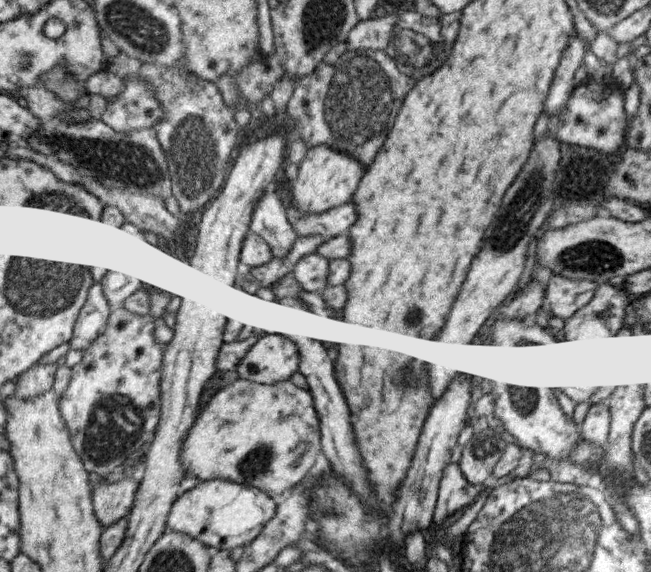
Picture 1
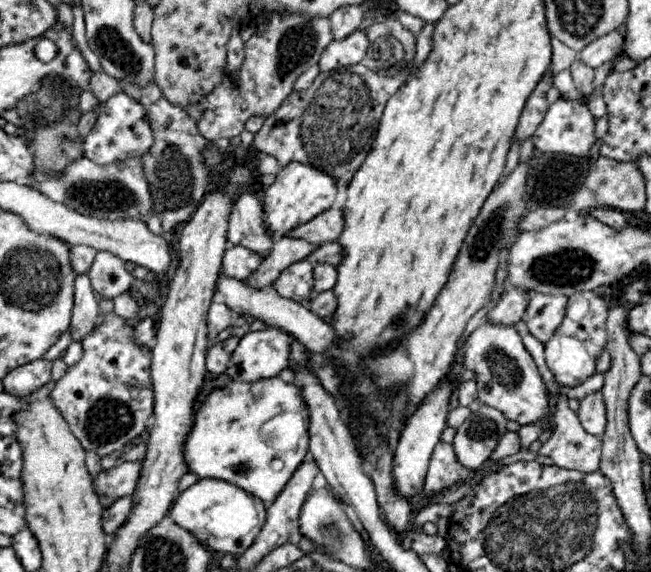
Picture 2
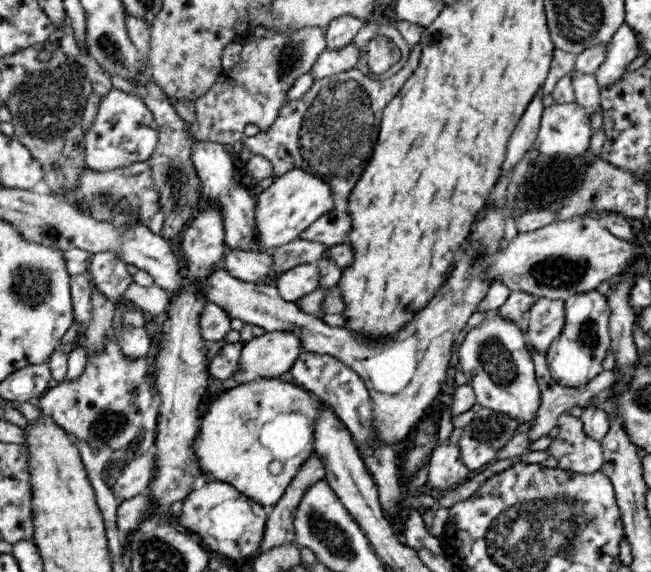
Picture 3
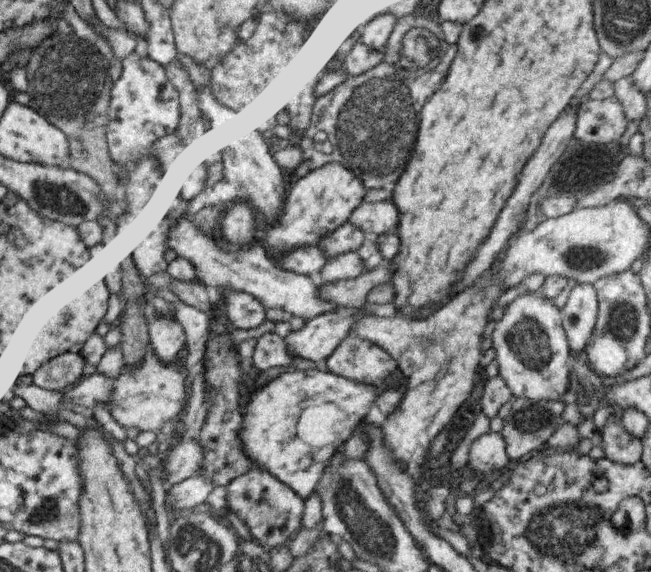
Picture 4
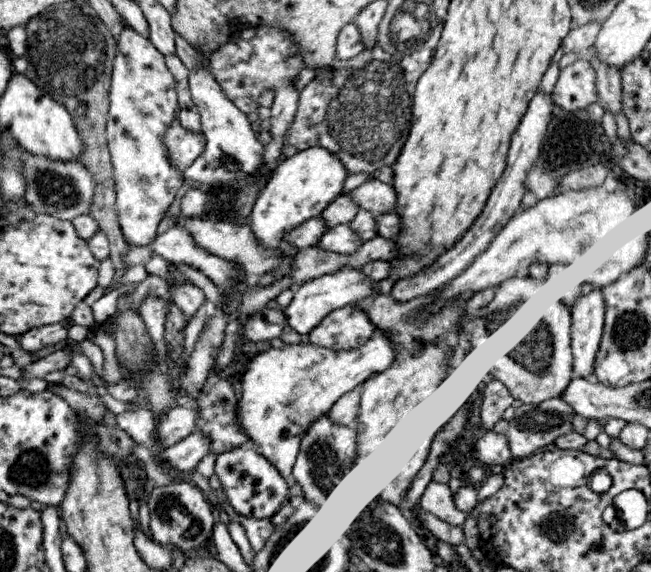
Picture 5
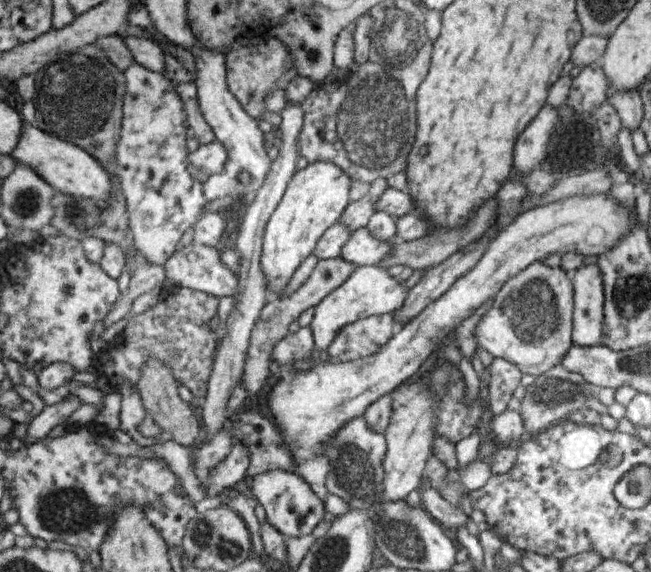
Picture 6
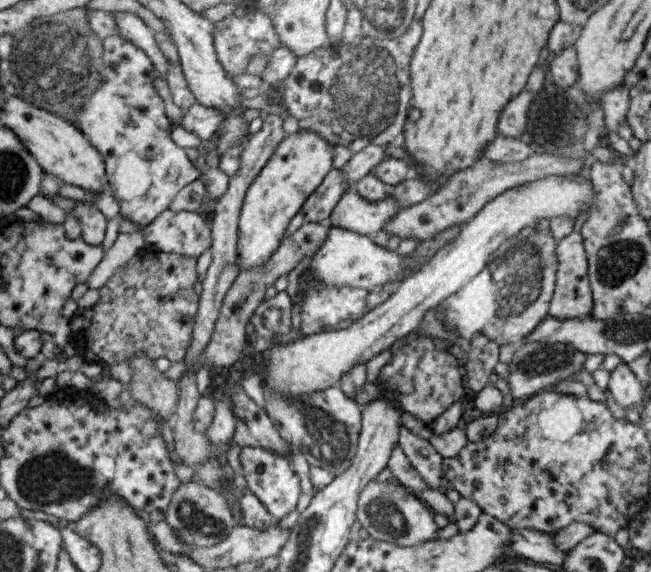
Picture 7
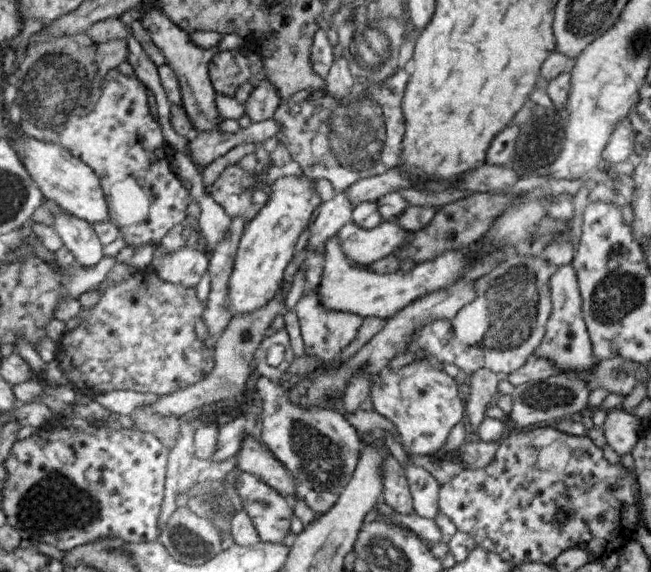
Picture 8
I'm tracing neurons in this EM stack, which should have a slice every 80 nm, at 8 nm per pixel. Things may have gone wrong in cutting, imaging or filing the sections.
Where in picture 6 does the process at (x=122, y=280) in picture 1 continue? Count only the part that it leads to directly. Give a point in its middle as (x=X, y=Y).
(x=150, y=162)

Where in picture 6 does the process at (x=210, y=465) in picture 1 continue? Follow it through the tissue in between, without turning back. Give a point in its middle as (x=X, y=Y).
(x=317, y=403)

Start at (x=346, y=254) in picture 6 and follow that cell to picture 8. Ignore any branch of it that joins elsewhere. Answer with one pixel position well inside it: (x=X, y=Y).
(x=363, y=247)

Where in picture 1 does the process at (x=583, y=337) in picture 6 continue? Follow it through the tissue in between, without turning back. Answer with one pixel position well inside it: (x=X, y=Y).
(x=566, y=295)

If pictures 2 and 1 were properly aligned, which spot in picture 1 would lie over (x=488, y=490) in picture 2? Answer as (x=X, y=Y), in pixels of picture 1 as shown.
(x=493, y=507)

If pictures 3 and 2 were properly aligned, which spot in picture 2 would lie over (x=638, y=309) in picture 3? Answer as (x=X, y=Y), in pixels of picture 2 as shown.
(x=638, y=307)

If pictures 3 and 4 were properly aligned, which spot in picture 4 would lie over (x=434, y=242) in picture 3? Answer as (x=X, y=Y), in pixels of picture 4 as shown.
(x=470, y=231)

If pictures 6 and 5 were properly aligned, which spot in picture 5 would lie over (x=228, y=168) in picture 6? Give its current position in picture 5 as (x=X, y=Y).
(x=213, y=150)

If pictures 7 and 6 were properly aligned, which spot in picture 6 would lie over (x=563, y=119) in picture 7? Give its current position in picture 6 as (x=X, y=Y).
(x=580, y=140)

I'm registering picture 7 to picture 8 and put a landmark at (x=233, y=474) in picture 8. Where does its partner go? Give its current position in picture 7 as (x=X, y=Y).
(x=240, y=448)

